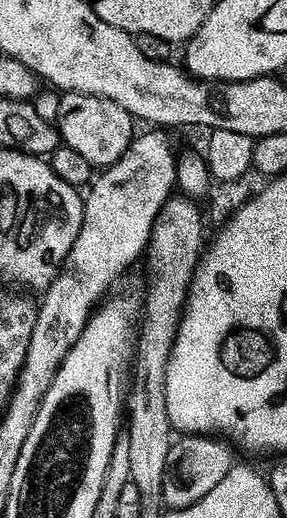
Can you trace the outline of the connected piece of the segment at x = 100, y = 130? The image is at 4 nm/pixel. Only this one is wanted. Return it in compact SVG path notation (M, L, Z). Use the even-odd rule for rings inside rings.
M64 92L55 122L62 142L78 151L90 165L104 167L121 157L135 136L135 119L123 107L106 97Z

